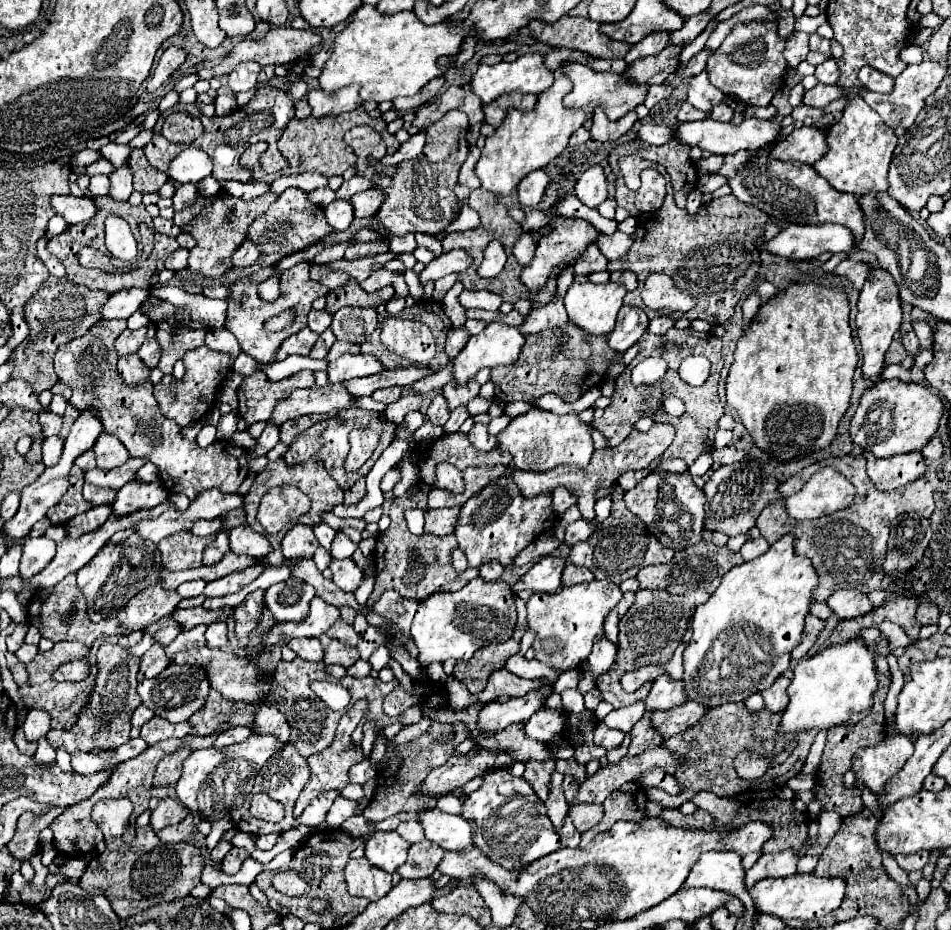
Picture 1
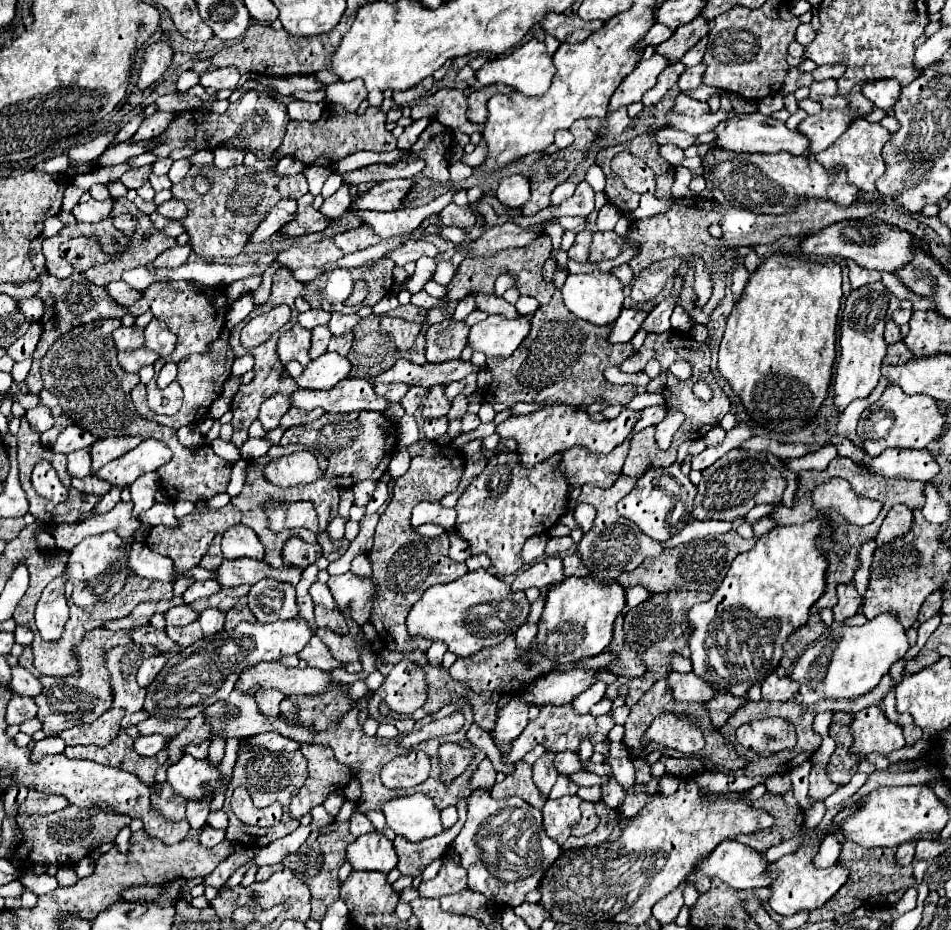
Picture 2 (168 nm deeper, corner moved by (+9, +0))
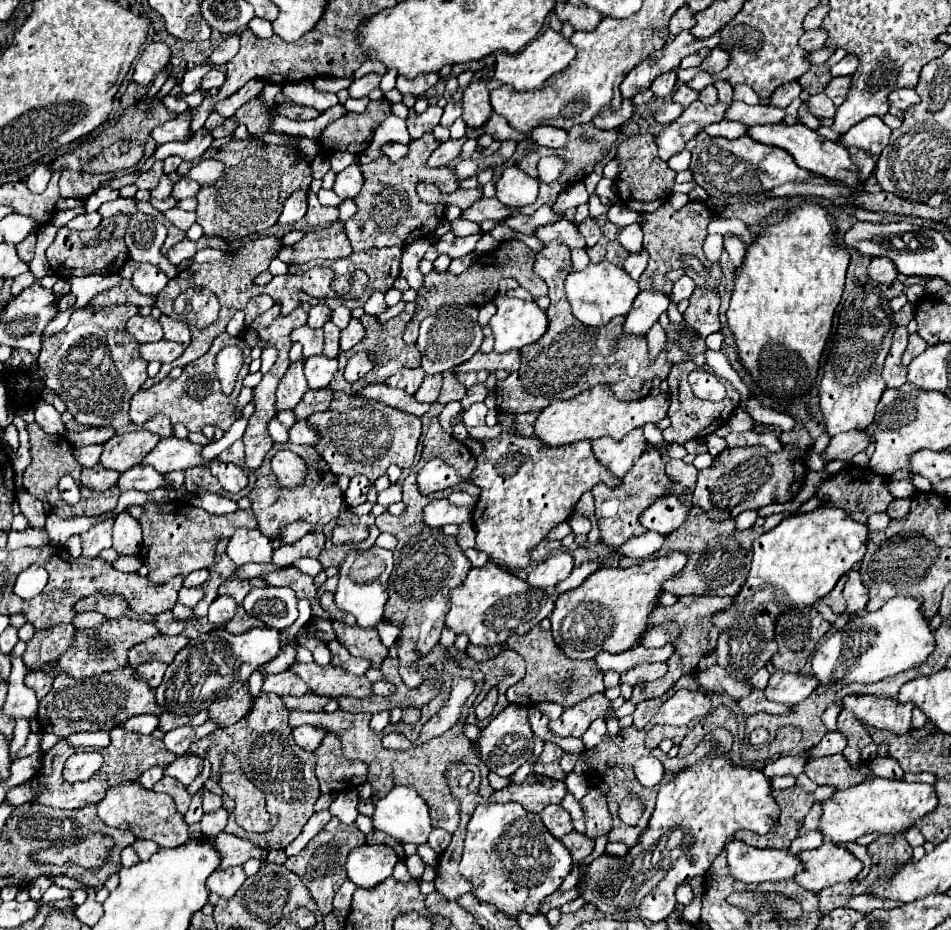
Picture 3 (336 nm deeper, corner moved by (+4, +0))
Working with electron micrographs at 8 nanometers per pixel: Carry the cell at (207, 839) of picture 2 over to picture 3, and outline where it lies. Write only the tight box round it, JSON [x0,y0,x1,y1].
[200,806,228,836]

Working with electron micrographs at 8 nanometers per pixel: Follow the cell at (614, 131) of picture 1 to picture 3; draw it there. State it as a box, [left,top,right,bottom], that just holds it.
[592,100,634,130]

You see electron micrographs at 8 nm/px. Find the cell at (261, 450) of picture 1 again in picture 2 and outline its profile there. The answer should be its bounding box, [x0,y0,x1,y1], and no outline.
[259,394,289,432]

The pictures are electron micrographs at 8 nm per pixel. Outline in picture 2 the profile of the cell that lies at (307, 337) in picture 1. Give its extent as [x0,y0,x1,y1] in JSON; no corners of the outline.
[277,324,311,366]

